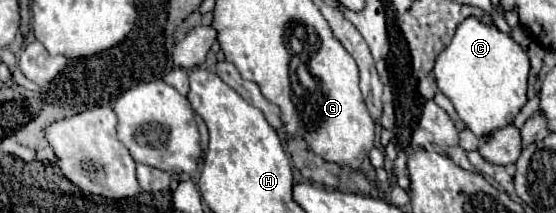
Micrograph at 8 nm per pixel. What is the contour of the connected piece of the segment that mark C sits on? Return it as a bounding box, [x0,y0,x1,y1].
[434,16,528,138]

